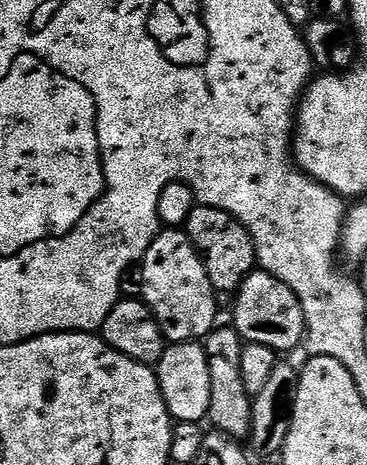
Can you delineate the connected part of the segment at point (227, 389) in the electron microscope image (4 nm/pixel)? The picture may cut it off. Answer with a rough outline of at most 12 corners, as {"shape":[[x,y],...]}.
{"shape":[[217,326],[202,346],[217,432],[252,433],[253,396],[242,385],[244,340]]}

